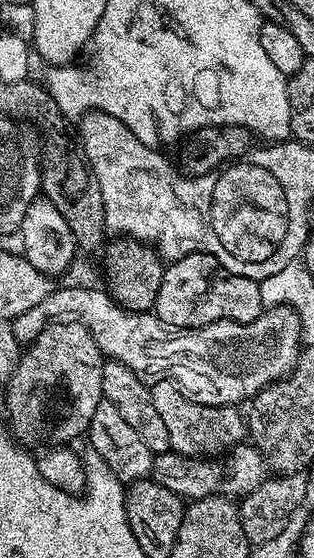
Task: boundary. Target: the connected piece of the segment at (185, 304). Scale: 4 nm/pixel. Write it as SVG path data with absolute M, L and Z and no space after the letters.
M190 253L164 268L161 291L157 291L156 317L178 329L200 329L218 321L249 323L265 312L259 282L233 275L217 258L208 253Z

